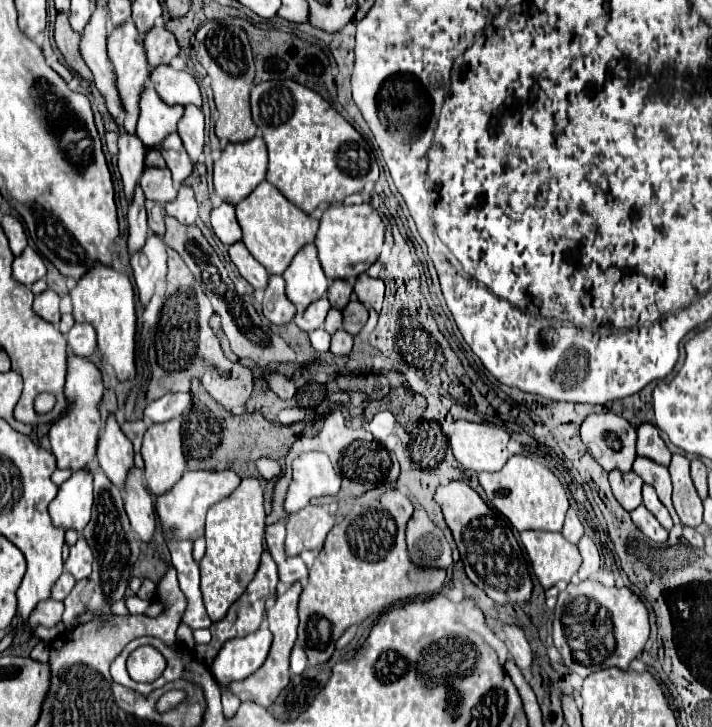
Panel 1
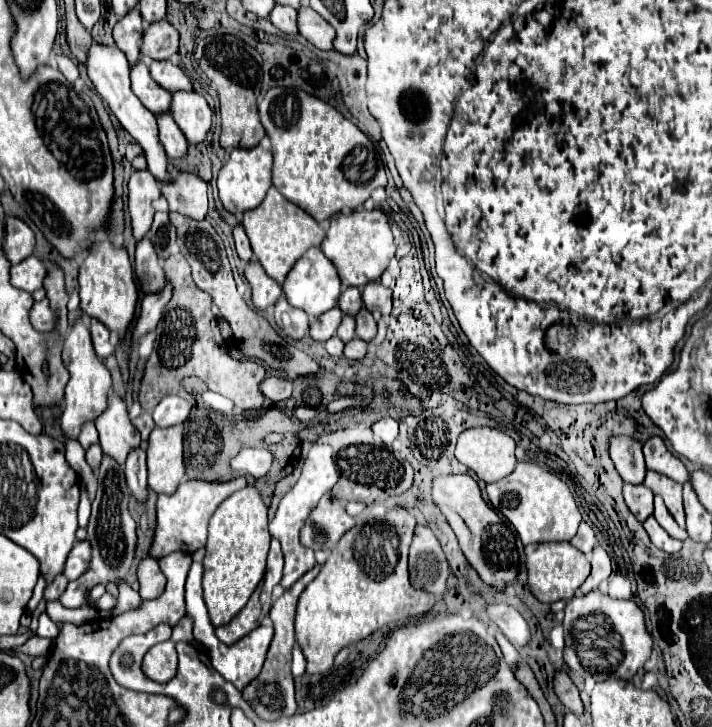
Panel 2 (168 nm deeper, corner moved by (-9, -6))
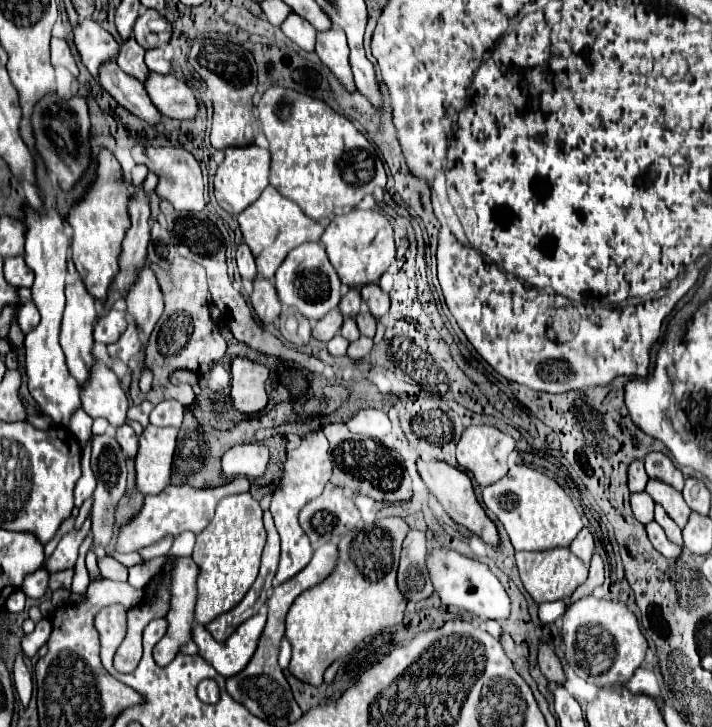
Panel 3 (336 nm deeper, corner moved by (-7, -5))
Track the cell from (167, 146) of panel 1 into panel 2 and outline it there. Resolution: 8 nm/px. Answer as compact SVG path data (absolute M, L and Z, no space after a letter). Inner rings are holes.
M160 115L158 129L160 129L160 143L166 149L166 155L170 159L182 159L188 155L188 141L184 139L184 133L176 125L176 121L170 115Z

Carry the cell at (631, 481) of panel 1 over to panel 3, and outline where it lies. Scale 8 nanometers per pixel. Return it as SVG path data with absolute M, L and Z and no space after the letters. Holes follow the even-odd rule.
M642 492L642 494L632 494L630 496L630 504L632 504L632 510L634 510L634 516L638 522L642 524L648 524L654 520L654 500Z

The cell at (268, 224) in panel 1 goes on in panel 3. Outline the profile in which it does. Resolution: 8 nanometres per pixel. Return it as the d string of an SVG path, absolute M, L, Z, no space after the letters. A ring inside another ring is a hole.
M268 186L262 192L262 196L238 216L238 222L240 222L244 242L250 246L256 258L258 274L266 280L270 280L276 274L278 266L282 264L282 260L292 248L310 240L320 240L324 232L324 228L316 220L308 218L292 200L284 198L274 186Z

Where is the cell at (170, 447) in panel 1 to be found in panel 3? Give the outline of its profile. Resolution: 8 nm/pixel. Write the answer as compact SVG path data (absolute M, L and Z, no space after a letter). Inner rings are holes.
M148 426L140 434L134 468L136 488L144 496L160 494L170 484L170 468L179 430L171 426Z

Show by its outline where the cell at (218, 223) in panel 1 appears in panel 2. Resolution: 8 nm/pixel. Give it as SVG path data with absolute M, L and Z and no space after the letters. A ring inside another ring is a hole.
M236 225L234 231L232 231L232 235L234 235L234 243L236 243L238 257L242 261L252 261L254 255L252 255L252 247L250 247L250 241L248 241L248 235L246 235L244 227L242 225Z

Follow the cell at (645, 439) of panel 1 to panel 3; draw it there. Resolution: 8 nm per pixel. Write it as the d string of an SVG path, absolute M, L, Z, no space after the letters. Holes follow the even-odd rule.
M650 452L644 462L646 462L646 472L650 478L662 480L662 482L674 486L676 490L684 488L684 474L674 466L674 462L666 454Z

